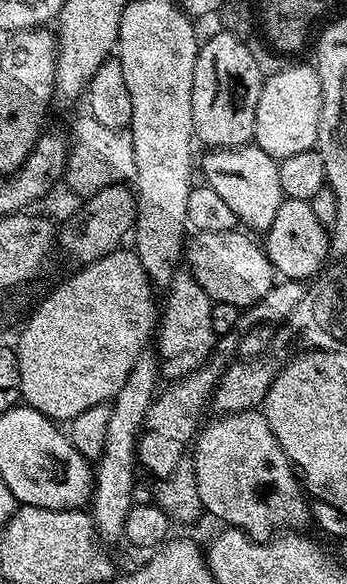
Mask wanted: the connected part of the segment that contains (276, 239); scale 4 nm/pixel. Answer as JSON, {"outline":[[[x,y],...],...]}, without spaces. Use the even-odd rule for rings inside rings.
{"outline":[[[284,198],[281,206],[277,206],[273,226],[269,226],[262,237],[261,247],[282,279],[307,282],[320,275],[328,263],[331,256],[331,237],[328,225],[317,222],[317,216],[313,214],[308,201]]]}

